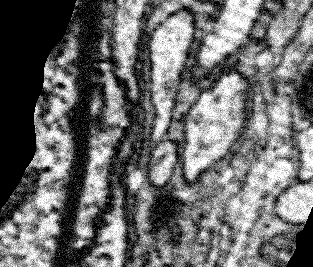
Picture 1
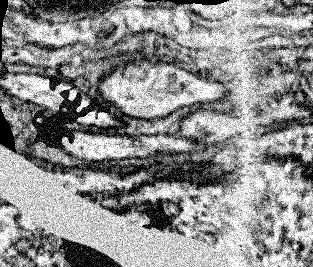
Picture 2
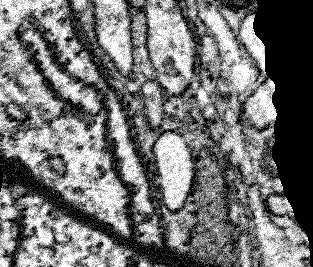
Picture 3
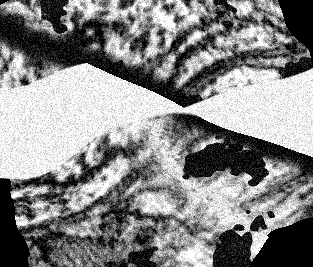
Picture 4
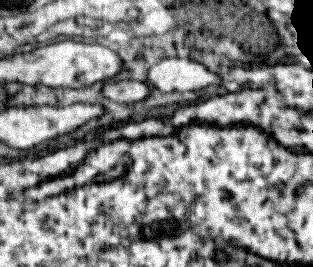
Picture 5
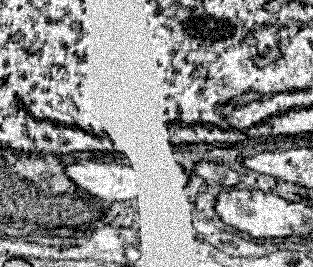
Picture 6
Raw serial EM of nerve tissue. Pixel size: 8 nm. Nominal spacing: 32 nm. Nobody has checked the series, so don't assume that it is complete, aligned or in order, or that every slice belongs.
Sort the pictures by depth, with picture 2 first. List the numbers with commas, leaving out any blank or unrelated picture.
2, 1, 4, 5, 6, 3

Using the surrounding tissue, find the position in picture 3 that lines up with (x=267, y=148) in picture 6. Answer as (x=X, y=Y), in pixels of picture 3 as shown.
(x=107, y=67)

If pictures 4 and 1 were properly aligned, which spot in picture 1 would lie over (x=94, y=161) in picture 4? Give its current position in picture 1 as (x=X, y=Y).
(x=89, y=232)

